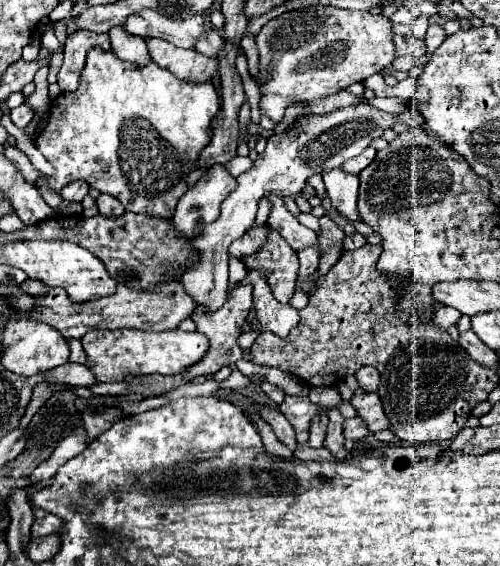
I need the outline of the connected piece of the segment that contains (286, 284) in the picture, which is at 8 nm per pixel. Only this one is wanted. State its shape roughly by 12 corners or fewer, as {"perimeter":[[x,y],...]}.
{"perimeter":[[273,228],[267,244],[241,262],[263,270],[275,300],[295,292],[297,252]]}

